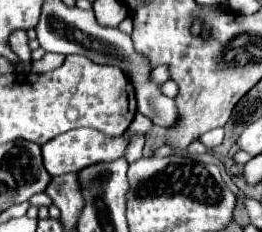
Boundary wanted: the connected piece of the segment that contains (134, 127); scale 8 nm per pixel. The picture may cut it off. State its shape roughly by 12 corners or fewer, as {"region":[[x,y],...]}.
{"region":[[144,115],[118,137],[72,129],[42,147],[52,177],[124,157],[134,135],[146,137]]}

